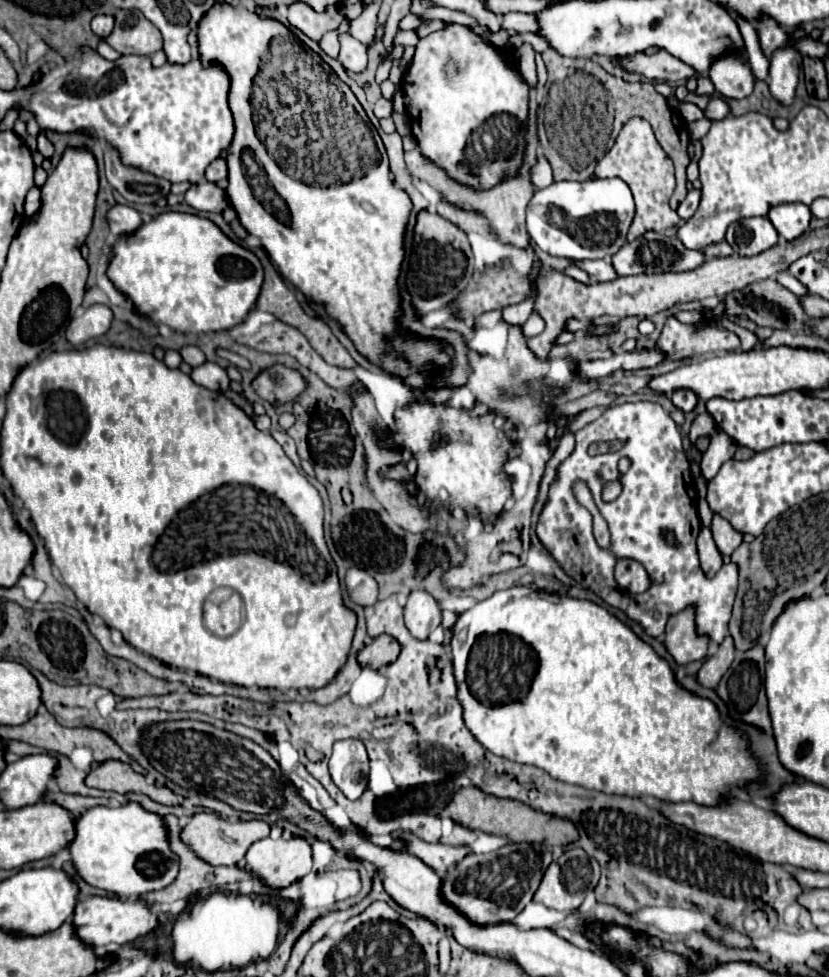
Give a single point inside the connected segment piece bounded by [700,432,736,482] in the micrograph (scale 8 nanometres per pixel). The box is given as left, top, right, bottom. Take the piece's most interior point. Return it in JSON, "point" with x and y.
{"point":[721,449]}

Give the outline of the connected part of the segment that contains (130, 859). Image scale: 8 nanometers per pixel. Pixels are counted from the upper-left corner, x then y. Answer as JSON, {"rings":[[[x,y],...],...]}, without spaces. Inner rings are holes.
{"rings":[[[128,802],[118,808],[90,808],[76,820],[76,828],[78,836],[68,850],[72,852],[78,874],[96,888],[120,898],[138,898],[170,886],[178,876],[180,858],[168,846],[168,826],[164,818],[148,812],[138,802]]]}

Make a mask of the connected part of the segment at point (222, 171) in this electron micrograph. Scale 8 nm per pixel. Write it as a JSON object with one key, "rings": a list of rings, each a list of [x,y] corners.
{"rings":[[[218,158],[214,164],[210,164],[210,168],[206,168],[206,180],[218,182],[222,178],[228,178],[228,164],[224,158]]]}

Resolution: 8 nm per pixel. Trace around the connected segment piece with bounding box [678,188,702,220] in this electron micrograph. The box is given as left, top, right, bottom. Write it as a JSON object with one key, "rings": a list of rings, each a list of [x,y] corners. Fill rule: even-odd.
{"rings":[[[692,188],[692,190],[688,192],[688,196],[684,198],[684,202],[678,206],[678,214],[680,214],[682,220],[688,220],[688,218],[698,210],[700,196],[702,196],[702,192],[696,190],[696,188]]]}

